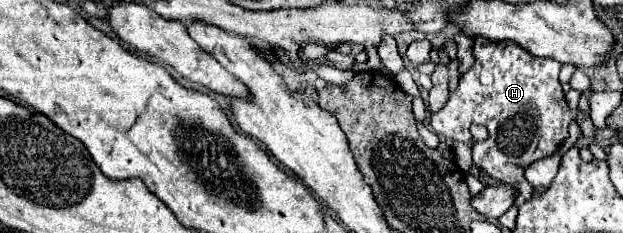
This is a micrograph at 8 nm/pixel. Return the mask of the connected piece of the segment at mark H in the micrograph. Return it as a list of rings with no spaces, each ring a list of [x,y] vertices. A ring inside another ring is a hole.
[[[477,36],[475,38],[475,64],[461,76],[459,86],[451,92],[445,108],[431,116],[431,126],[437,134],[453,138],[457,142],[471,144],[473,162],[489,176],[515,184],[521,197],[514,203],[520,207],[532,196],[533,188],[525,180],[523,172],[535,160],[553,154],[569,136],[569,122],[577,120],[583,136],[593,136],[595,126],[589,116],[579,110],[569,110],[565,94],[559,82],[561,64],[551,58],[537,58],[515,42],[495,42]],[[471,124],[487,128],[489,138],[477,142],[471,138]]]

